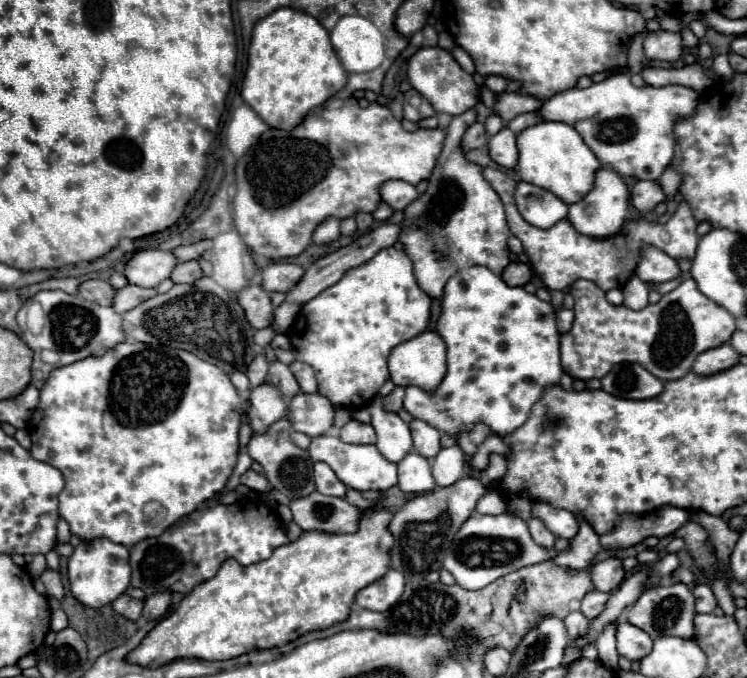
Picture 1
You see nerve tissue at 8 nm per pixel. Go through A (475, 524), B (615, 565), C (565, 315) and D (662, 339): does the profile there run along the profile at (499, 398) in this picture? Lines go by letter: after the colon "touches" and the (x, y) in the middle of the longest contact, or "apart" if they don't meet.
A: apart
B: apart
C: touches (556, 323)
D: touches (559, 354)

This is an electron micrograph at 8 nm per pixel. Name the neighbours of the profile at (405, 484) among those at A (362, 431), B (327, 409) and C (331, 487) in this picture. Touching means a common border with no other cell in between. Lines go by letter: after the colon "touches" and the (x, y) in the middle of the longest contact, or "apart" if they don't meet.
A: apart
B: apart
C: apart

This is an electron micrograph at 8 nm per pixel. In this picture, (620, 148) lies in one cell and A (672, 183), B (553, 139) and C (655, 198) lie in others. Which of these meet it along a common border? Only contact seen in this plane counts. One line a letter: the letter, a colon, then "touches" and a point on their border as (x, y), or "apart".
A: touches (663, 172)
B: touches (580, 136)
C: touches (646, 179)

